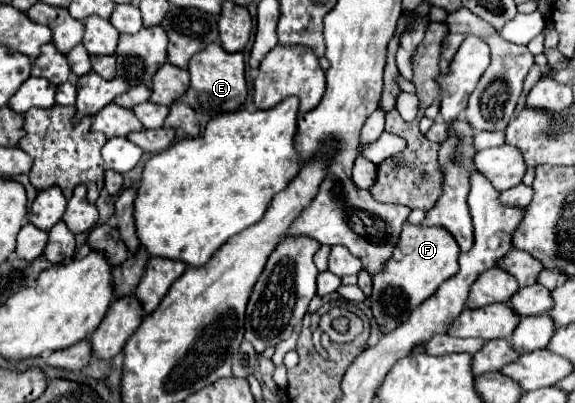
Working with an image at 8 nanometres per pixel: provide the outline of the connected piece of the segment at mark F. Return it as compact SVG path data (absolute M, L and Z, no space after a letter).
M404 224L388 264L384 264L384 268L372 276L374 290L370 294L370 308L380 332L390 334L396 330L402 322L408 320L418 304L430 298L444 280L452 278L458 272L458 256L460 248L444 228L420 228Z

